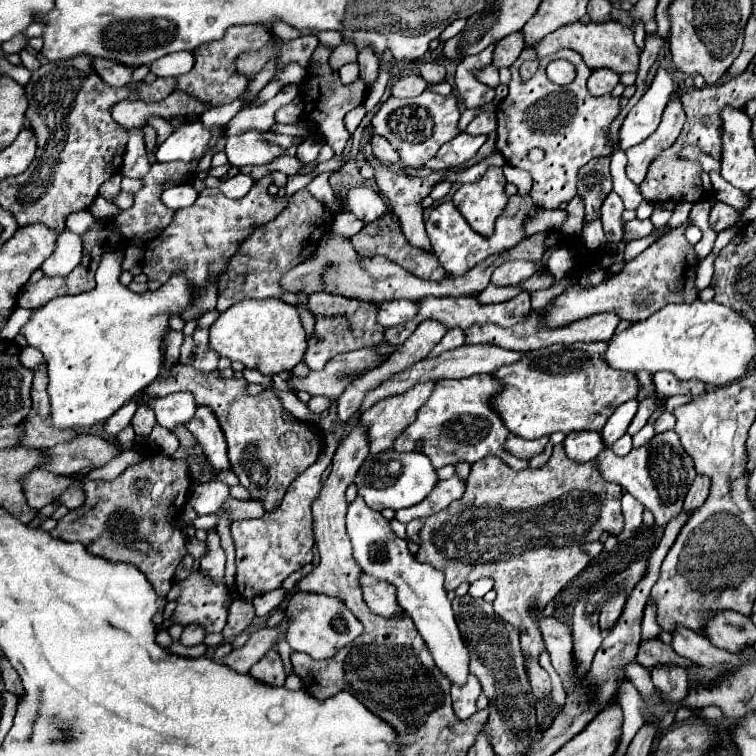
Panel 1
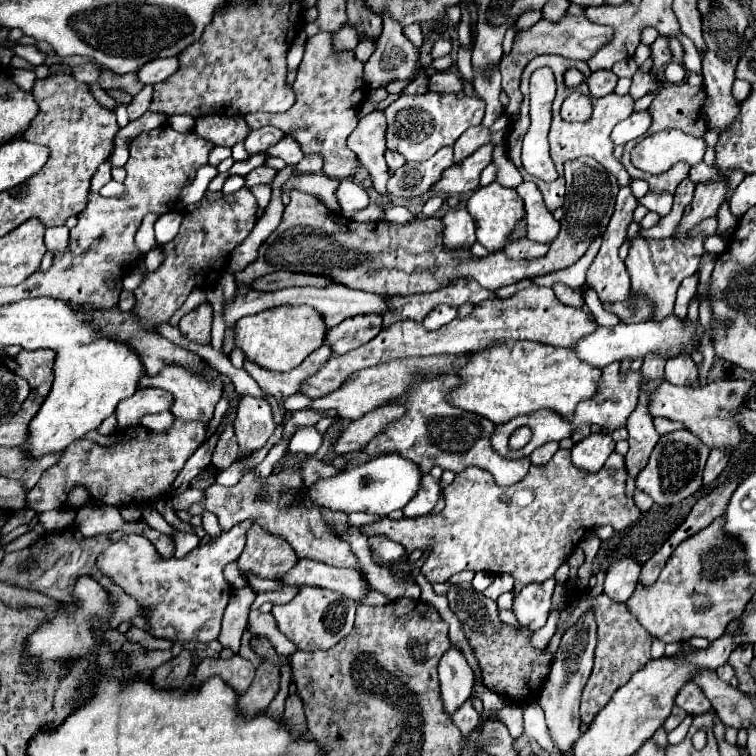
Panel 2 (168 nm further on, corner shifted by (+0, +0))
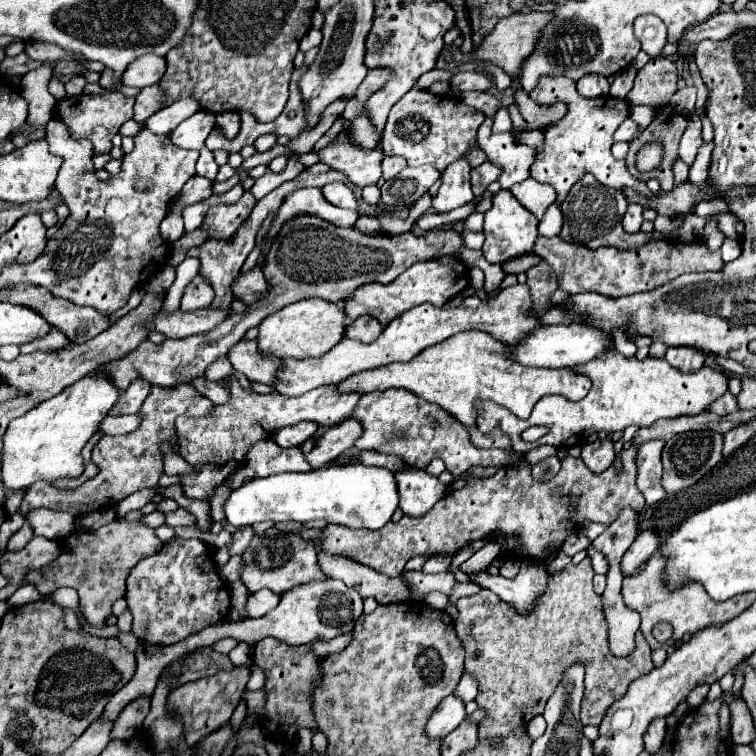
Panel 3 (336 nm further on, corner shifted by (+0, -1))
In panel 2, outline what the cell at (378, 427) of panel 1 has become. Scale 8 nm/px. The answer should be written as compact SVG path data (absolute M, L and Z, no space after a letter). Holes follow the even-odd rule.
M387 404L383 408L375 408L375 410L367 412L365 416L357 418L357 420L351 420L347 424L347 428L341 432L333 450L337 454L363 450L371 442L371 438L385 432L393 420L397 420L405 414L405 410L407 408L403 408L403 404Z

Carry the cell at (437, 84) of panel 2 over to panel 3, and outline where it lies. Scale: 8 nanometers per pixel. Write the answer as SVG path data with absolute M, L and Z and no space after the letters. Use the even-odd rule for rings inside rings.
M465 71L457 73L451 81L453 91L489 91L491 89L491 77L477 71Z

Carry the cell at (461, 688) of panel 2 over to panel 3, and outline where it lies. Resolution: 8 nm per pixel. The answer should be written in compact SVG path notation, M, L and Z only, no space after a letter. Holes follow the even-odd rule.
M455 695L445 697L439 703L439 709L435 709L435 713L429 717L425 725L425 735L427 739L445 739L453 729L461 725L463 719L465 719L465 703Z

